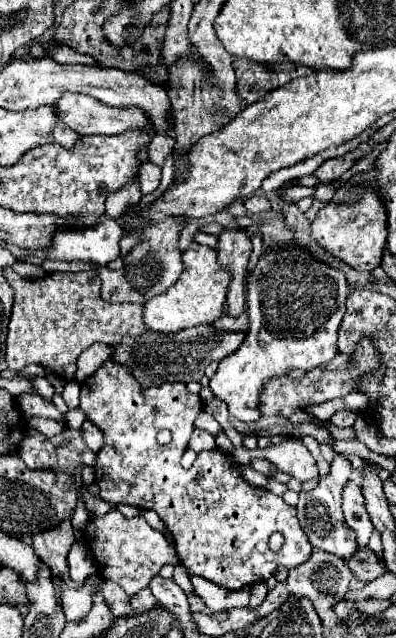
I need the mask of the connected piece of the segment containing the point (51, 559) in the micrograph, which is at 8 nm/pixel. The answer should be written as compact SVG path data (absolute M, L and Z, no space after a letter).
M65 519L57 527L45 531L45 533L35 533L33 537L33 551L37 557L41 557L53 571L53 575L59 575L65 583L73 585L67 575L67 551L71 549L71 543L75 541L73 537L73 527L71 521Z

